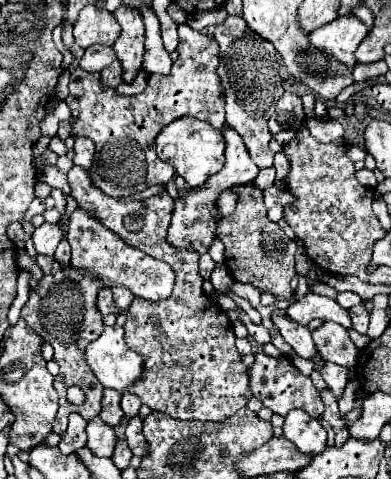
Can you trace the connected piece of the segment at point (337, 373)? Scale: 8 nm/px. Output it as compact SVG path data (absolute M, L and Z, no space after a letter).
M324 361L320 374L328 384L337 400L340 399L342 392L348 382L349 375L356 374L355 366L343 367L330 361Z

